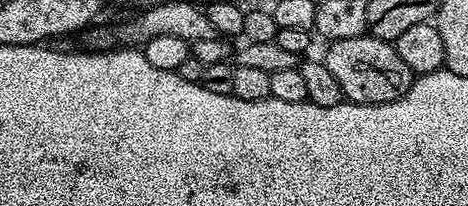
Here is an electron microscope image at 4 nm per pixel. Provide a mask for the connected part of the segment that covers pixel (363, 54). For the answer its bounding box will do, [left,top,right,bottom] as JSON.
[324,36,415,106]

